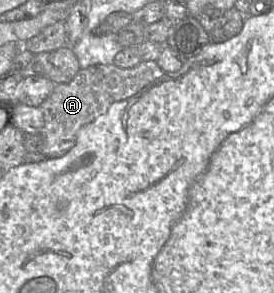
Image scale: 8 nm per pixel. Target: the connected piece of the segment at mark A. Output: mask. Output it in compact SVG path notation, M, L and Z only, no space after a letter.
M141 61L128 69L119 68L114 64L99 64L80 69L68 83L55 85L49 97L39 106L45 121L40 133L44 141L42 154L46 158L65 155L75 145L81 127L105 114L113 103L136 95L163 74L165 72L156 61Z

